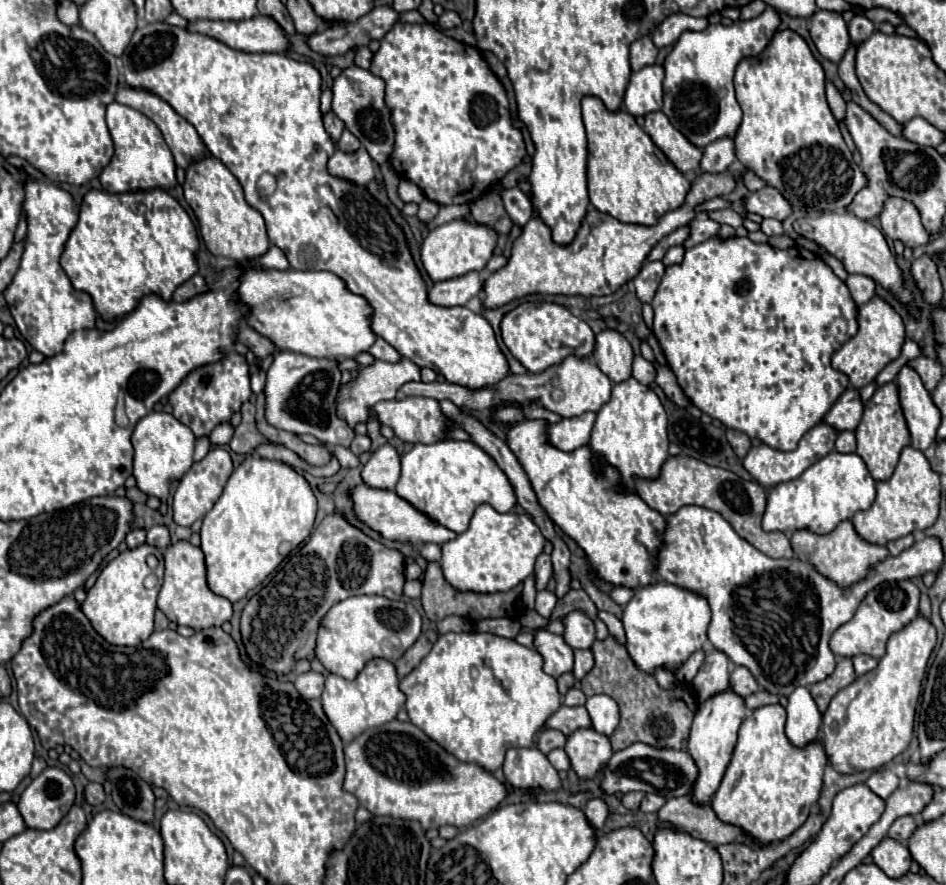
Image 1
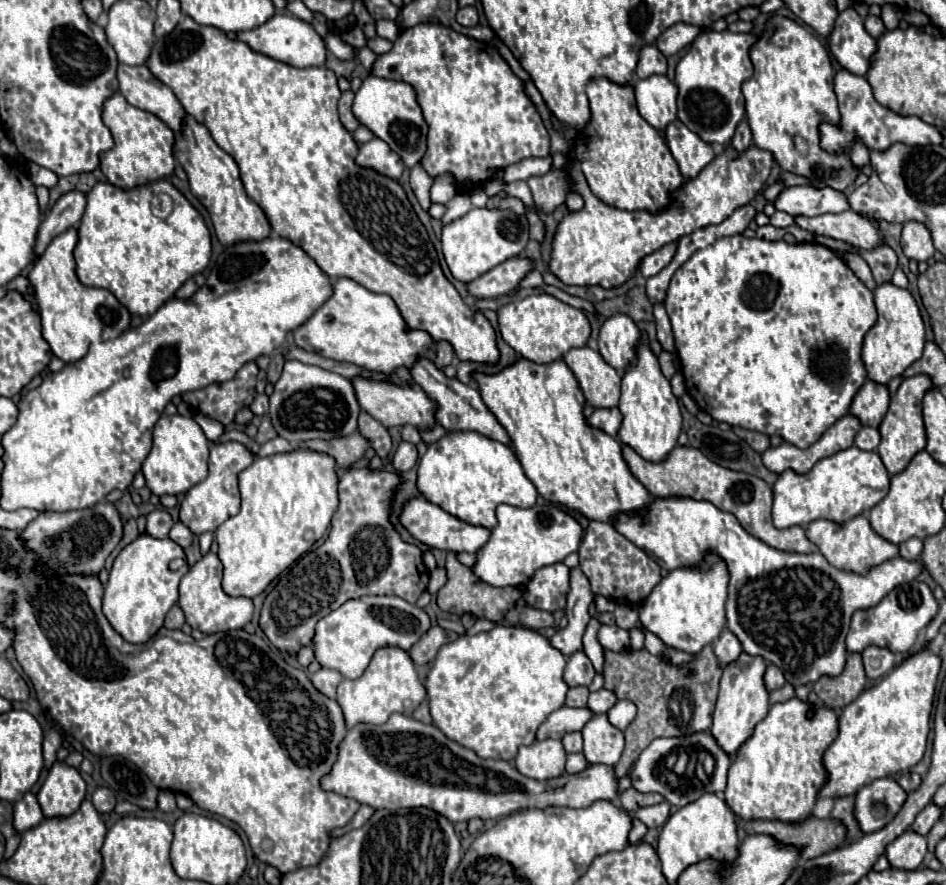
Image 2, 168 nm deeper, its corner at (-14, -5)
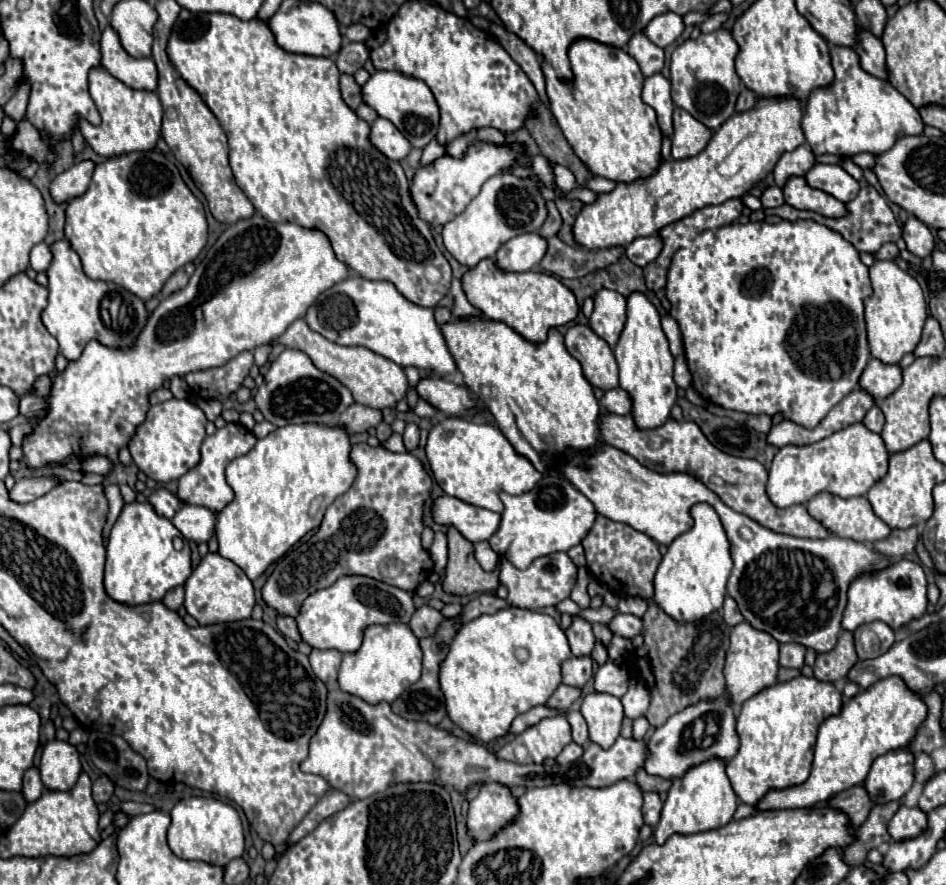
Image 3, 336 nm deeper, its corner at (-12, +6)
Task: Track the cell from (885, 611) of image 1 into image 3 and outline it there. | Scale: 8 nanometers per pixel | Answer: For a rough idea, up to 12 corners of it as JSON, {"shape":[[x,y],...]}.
{"shape":[[917,562],[863,572],[847,592],[841,626],[881,620],[893,630],[925,614]]}

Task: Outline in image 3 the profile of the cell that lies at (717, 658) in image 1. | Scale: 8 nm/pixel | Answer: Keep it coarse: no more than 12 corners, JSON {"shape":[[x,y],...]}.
{"shape":[[725,598],[723,618],[729,626],[743,620],[737,602]]}

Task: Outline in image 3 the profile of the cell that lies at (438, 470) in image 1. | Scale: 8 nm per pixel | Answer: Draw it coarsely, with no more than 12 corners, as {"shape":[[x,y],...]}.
{"shape":[[445,418],[425,452],[445,494],[503,512],[541,472],[495,424]]}

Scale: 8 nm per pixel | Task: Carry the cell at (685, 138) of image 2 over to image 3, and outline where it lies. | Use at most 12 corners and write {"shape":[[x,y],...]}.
{"shape":[[683,108],[673,110],[671,156],[695,156],[713,132]]}

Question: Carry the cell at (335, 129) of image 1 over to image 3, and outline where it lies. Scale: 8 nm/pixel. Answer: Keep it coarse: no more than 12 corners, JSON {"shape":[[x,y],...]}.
{"shape":[[341,74],[343,100],[353,110],[363,102],[361,86]]}

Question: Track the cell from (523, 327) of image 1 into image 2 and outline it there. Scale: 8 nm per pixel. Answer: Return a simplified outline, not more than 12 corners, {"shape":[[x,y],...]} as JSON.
{"shape":[[553,295],[503,305],[499,331],[533,363],[585,347],[583,311]]}

